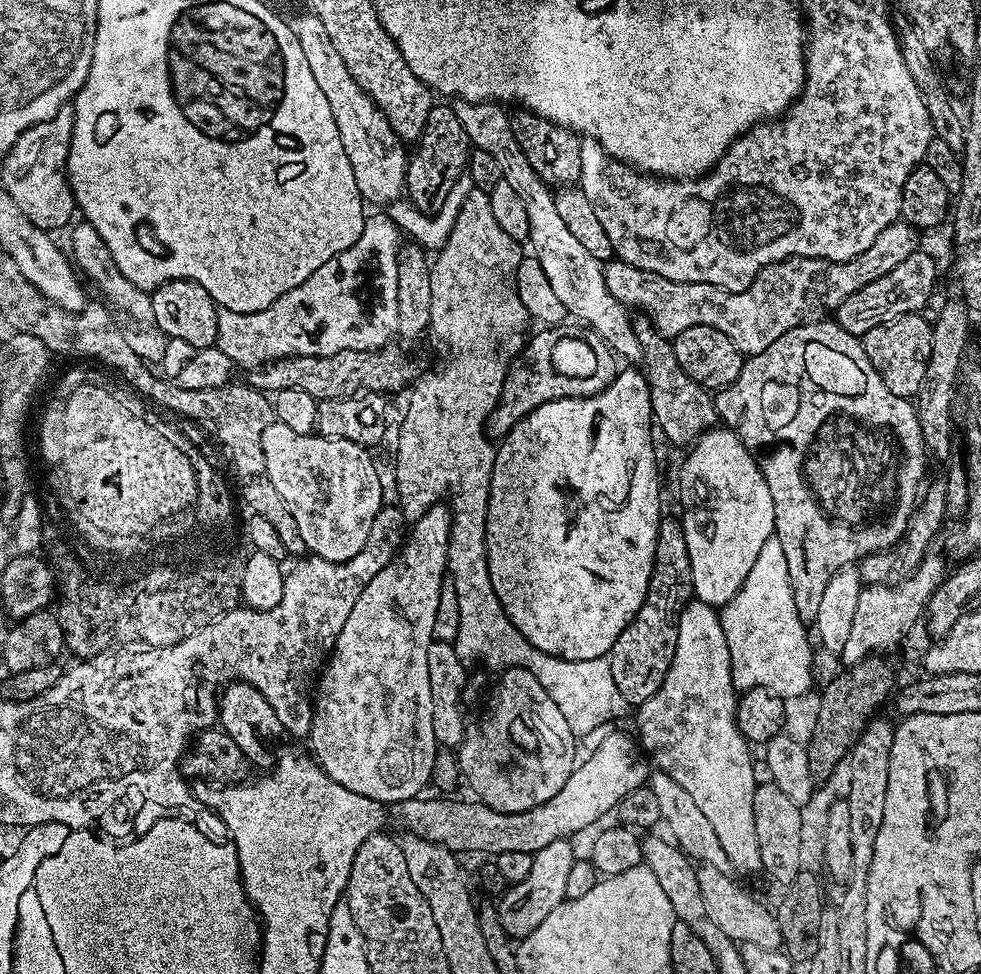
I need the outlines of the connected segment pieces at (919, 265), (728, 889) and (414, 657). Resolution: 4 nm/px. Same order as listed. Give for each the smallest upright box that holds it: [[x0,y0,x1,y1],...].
[[834,250,936,337],[697,862,781,950],[310,503,452,806]]

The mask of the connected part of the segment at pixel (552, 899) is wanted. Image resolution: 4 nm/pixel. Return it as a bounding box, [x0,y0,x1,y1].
[498,839,578,942]

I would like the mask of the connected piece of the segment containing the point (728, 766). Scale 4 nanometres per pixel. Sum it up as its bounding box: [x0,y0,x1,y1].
[635,598,761,873]

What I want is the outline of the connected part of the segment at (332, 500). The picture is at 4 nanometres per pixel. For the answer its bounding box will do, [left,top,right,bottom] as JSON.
[262,422,385,562]

